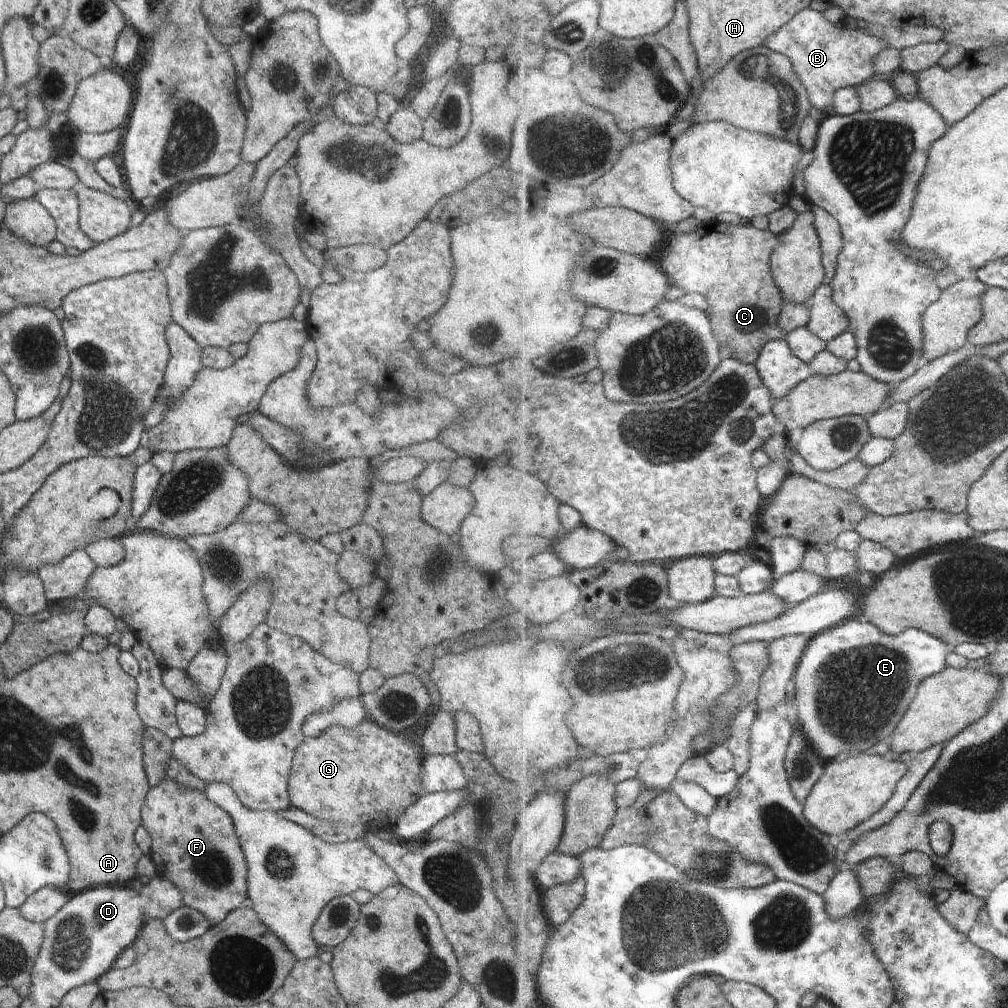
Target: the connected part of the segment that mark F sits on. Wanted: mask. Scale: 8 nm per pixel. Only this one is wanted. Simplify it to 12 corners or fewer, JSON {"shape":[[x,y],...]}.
{"shape":[[168,778],[141,825],[157,874],[211,926],[248,903],[233,820]]}

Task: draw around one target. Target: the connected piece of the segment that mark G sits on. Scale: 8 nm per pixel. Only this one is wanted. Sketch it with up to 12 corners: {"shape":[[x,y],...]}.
{"shape":[[370,718],[305,737],[296,808],[368,830],[425,795],[419,747]]}

